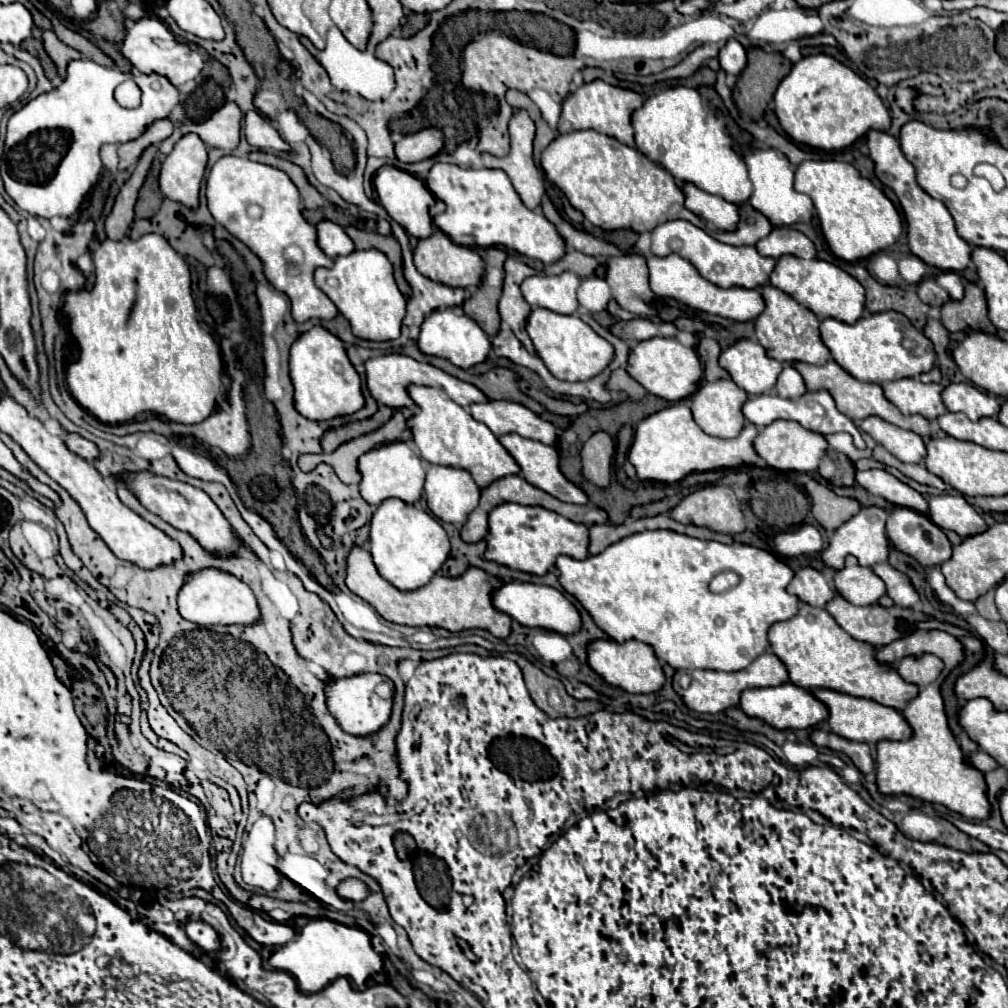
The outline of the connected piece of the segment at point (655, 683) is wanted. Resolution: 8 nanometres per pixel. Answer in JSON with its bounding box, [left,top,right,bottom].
[587,639,665,693]

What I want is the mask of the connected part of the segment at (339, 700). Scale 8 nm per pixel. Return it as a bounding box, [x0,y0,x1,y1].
[325,673,393,737]

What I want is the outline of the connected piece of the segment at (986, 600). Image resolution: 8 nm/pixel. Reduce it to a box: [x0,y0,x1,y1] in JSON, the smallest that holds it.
[975,589,1001,621]

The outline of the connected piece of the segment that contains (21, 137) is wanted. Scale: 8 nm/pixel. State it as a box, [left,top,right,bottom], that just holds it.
[1,59,181,219]

